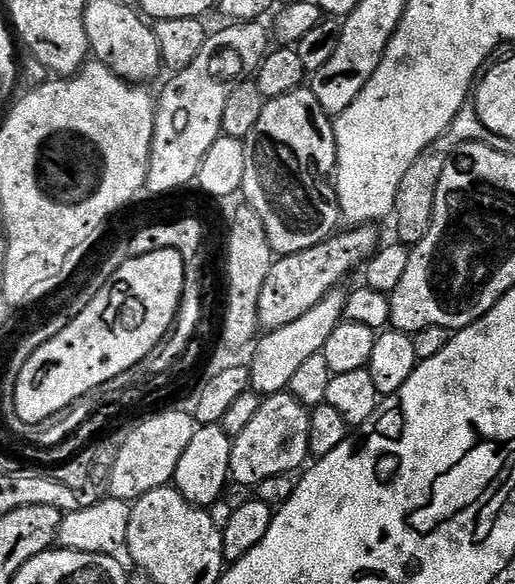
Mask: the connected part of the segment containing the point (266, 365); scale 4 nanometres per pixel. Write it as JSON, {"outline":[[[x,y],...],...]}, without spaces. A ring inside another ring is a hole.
{"outline":[[[337,288],[327,294],[314,308],[310,308],[306,316],[294,320],[294,324],[286,324],[286,328],[267,331],[254,346],[256,355],[253,356],[252,362],[250,361],[251,389],[261,396],[271,396],[287,391],[294,372],[298,372],[298,367],[305,360],[310,360],[310,356],[323,351],[326,340],[330,340],[330,336],[344,318],[344,305],[347,300],[347,293]]]}

